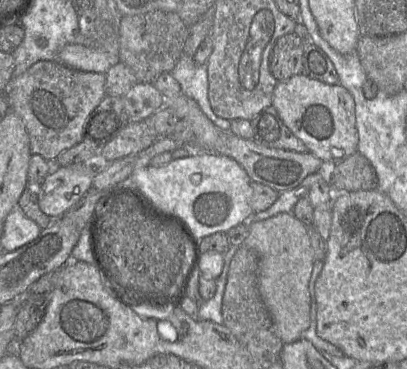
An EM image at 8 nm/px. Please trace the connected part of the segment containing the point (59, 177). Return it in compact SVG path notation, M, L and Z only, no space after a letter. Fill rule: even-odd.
M83 163L53 166L52 171L41 182L37 194L40 209L51 218L61 217L92 187L94 176L89 171L84 171Z

